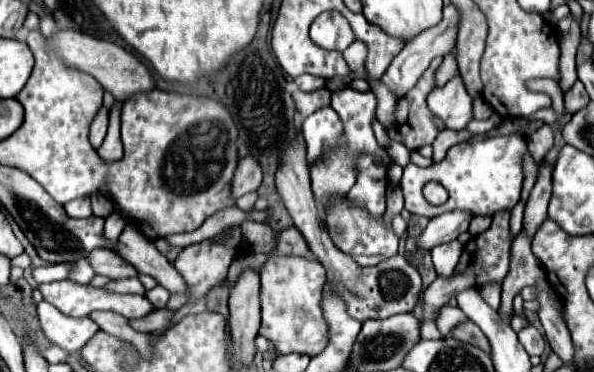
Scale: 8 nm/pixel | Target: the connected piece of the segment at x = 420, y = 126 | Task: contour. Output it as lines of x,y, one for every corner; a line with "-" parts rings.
442,57
434,59
430,67
424,71
420,81
396,103
396,125
404,135
408,149
420,149
422,145
432,145
438,135
438,127
434,123
434,115
426,107
426,95
436,87
434,73
438,71

